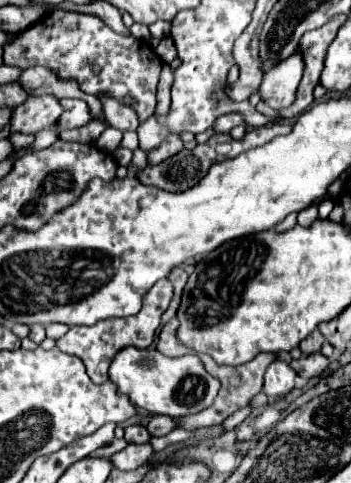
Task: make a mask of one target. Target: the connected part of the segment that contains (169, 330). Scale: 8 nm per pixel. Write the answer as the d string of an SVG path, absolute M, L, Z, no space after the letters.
M174 317L174 319L170 319L164 327L162 327L162 331L160 331L160 335L158 335L158 345L156 345L156 349L162 353L162 355L166 355L166 357L180 357L180 355L186 355L186 353L190 353L190 349L186 349L178 339L176 339L176 329L178 329L178 319Z

